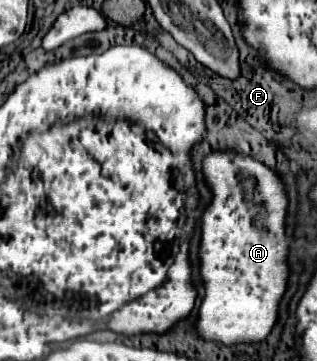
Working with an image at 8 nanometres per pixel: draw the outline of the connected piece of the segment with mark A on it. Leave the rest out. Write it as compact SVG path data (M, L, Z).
M213 152L203 162L205 178L213 190L213 202L203 212L203 236L201 236L201 276L205 282L205 298L199 310L197 334L205 340L221 344L261 342L265 340L277 320L277 308L287 284L287 238L285 238L285 210L287 196L281 178L265 164L253 158Z

